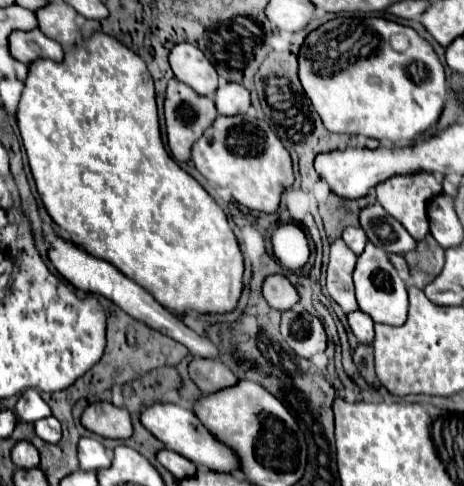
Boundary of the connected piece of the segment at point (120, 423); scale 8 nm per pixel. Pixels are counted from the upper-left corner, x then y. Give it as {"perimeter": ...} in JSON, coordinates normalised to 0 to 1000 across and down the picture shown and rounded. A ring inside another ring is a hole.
{"perimeter":[[[228,825],[190,833],[177,854],[177,874],[233,903],[276,903],[284,895],[280,850],[267,837],[250,837]]]}

